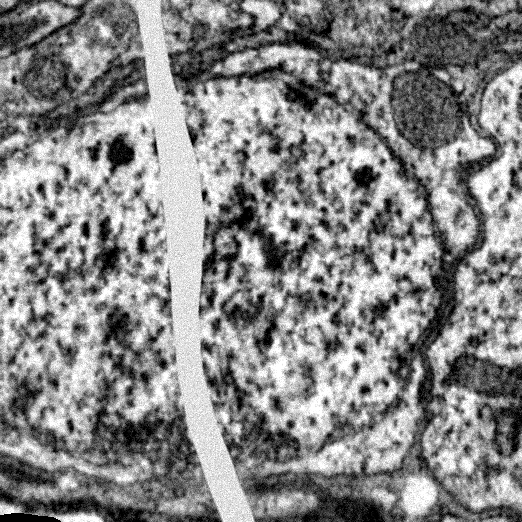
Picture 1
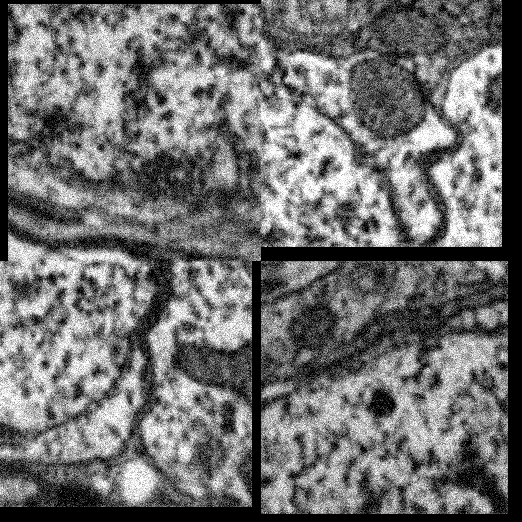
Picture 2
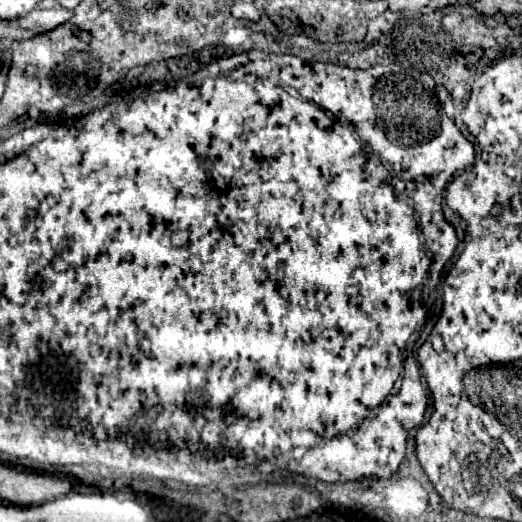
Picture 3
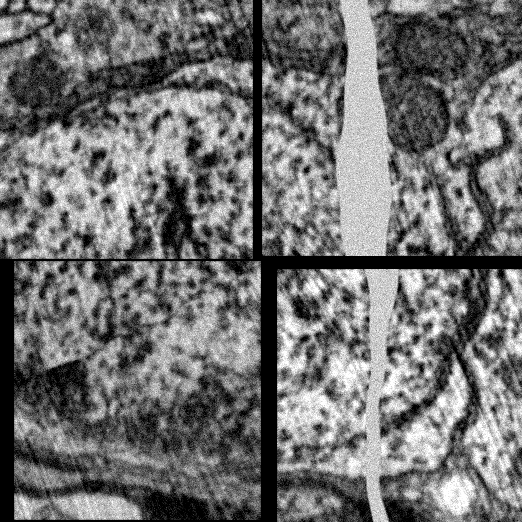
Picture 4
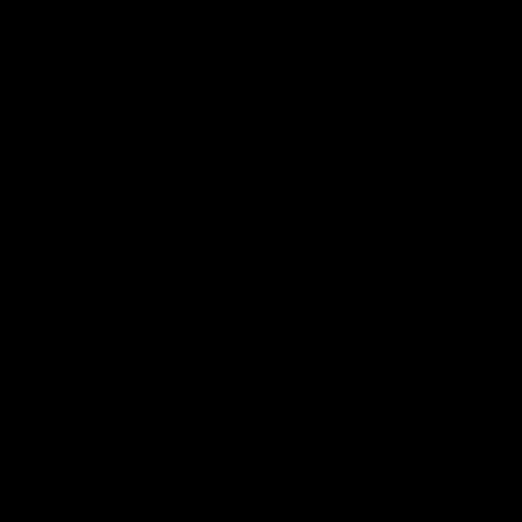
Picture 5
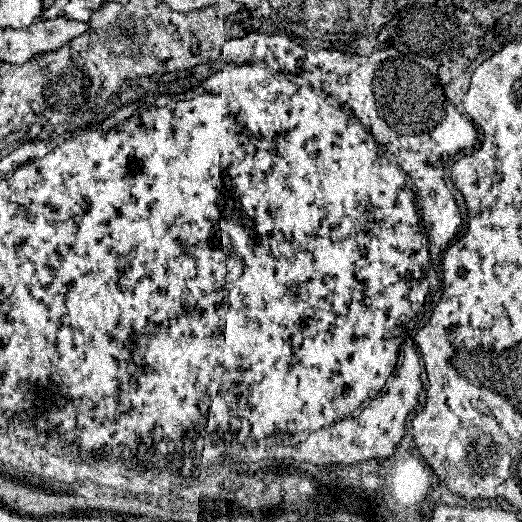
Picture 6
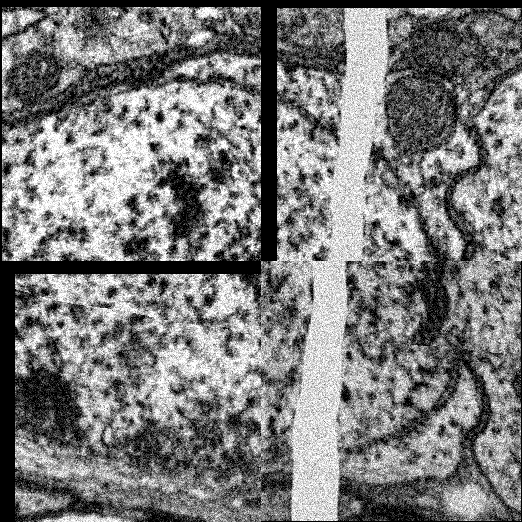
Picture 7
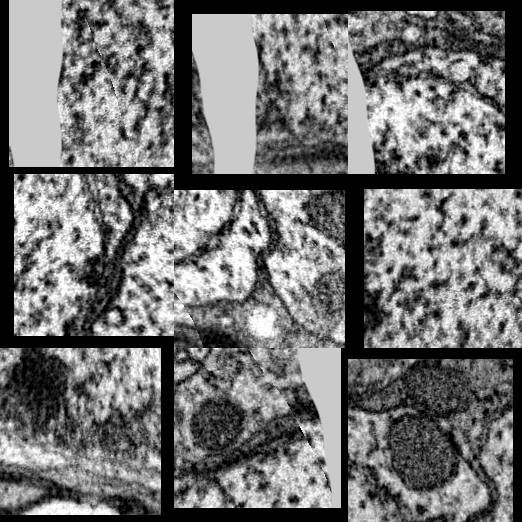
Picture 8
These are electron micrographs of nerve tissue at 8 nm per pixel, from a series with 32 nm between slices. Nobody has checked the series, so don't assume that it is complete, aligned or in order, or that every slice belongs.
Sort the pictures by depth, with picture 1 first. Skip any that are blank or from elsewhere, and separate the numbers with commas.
1, 2, 6, 4, 7, 3, 8

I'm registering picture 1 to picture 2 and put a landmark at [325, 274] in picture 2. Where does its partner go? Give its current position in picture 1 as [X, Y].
[60, 25]

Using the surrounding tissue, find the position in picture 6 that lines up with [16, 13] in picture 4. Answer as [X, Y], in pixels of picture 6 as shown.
[49, 21]

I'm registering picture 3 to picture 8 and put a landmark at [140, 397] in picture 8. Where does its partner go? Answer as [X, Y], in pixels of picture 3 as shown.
[172, 390]

